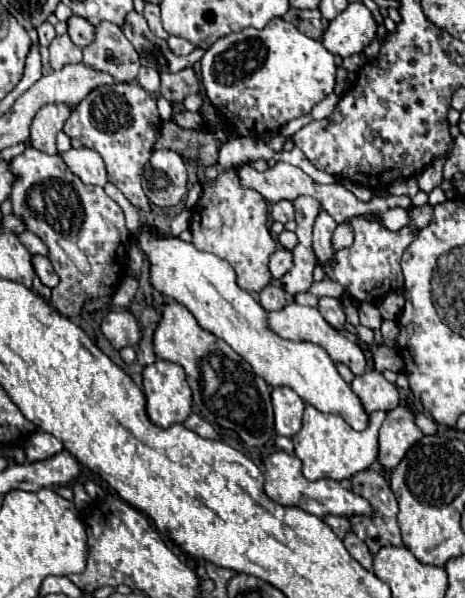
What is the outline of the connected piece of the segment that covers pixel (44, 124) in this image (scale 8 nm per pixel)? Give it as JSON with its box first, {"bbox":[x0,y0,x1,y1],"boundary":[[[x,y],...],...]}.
{"bbox":[29,103,73,155],"boundary":[[[53,103],[39,109],[31,123],[31,137],[29,137],[31,147],[43,153],[55,155],[57,153],[55,137],[63,129],[71,111],[73,111],[73,105],[67,105],[67,103]]]}

